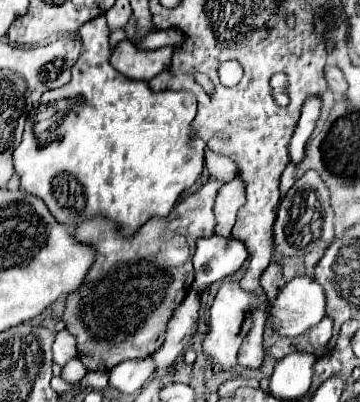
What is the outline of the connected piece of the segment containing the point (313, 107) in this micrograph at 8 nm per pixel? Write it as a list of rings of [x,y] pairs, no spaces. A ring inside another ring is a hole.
[[[310,96],[306,98],[306,102],[302,104],[302,110],[300,110],[300,120],[298,120],[298,126],[296,126],[296,132],[290,140],[290,160],[294,164],[298,164],[302,158],[304,158],[304,146],[308,142],[308,138],[312,136],[314,132],[314,126],[320,118],[320,106],[322,106],[322,100],[320,96]]]

